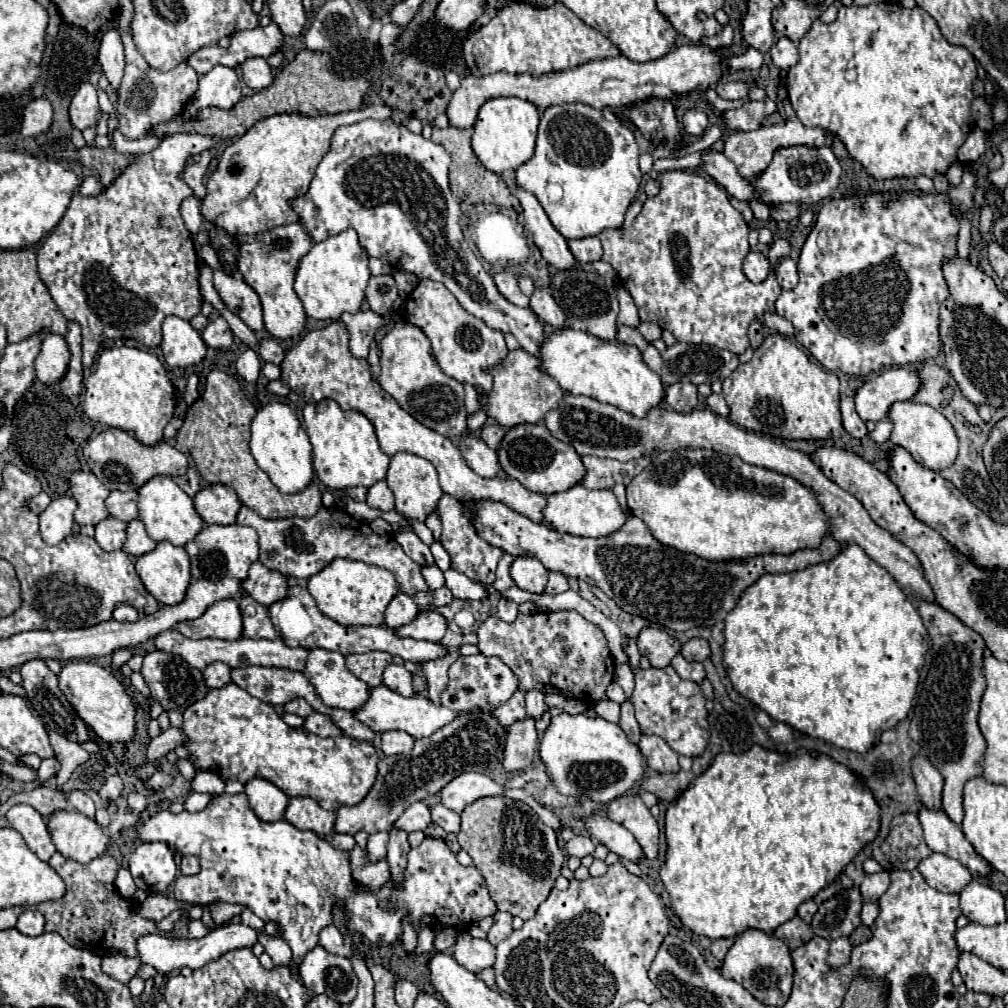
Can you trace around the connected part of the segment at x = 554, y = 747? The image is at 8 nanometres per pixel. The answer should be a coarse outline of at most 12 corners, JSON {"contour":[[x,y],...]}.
{"contour":[[560,713],[540,757],[560,793],[596,803],[644,775],[620,725]]}

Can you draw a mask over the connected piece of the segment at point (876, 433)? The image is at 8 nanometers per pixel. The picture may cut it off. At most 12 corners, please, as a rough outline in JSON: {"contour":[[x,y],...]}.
{"contour":[[888,419],[878,421],[870,439],[884,445],[890,437],[892,425]]}

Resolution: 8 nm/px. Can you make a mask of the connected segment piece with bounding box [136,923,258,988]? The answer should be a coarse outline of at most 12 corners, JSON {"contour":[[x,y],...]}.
{"contour":[[242,923],[202,939],[142,935],[136,949],[156,969],[154,987],[182,967],[198,969],[220,953],[252,947]]}

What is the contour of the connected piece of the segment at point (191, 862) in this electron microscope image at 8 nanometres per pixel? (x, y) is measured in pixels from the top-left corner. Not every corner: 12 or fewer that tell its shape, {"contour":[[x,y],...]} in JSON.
{"contour":[[192,855],[182,857],[182,875],[200,873],[200,861]]}

